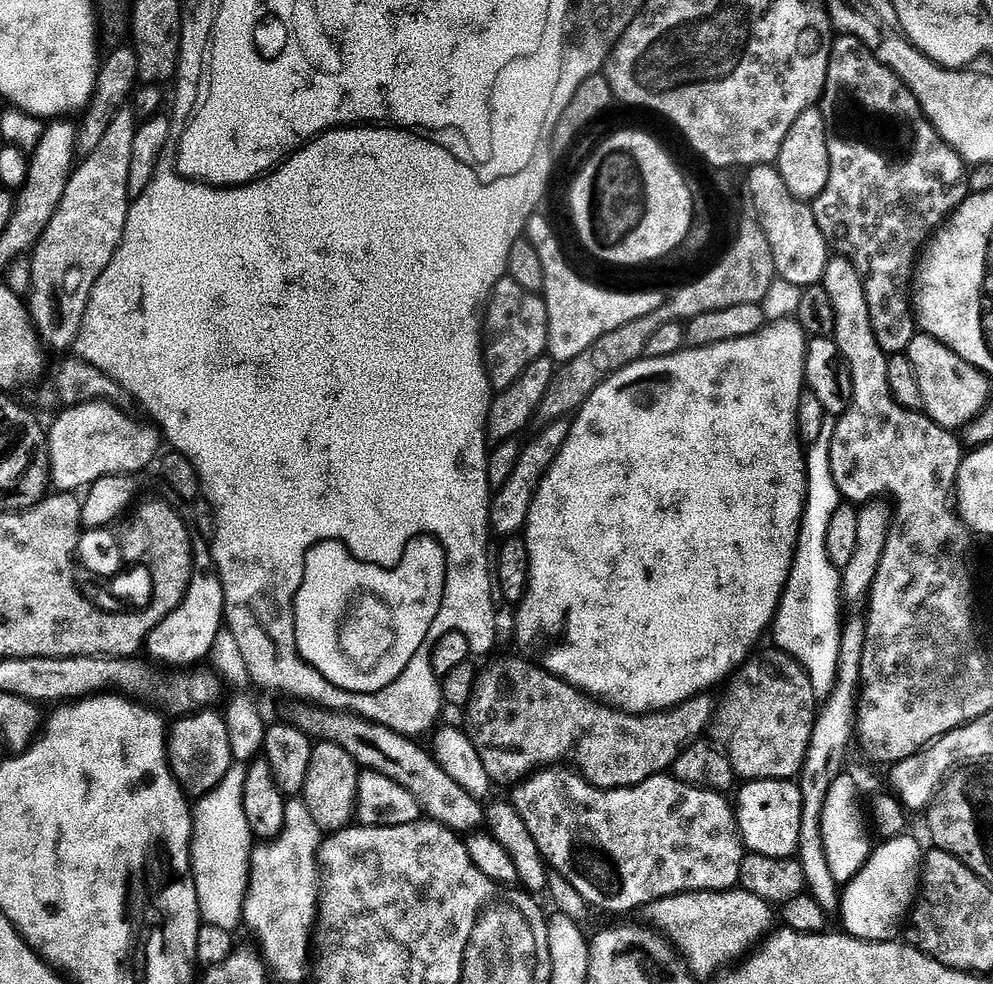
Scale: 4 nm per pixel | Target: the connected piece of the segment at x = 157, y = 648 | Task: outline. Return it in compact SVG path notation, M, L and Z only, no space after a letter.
M193 575L188 592L174 611L146 636L146 652L166 660L170 666L192 666L212 648L224 620L224 589L215 575Z

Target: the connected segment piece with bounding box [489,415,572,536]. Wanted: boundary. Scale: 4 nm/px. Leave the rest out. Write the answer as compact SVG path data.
M569 415L559 416L554 421L547 423L544 430L528 445L521 449L519 462L510 478L503 486L499 487L498 493L493 497L489 507L489 523L491 529L501 536L517 535L526 525L529 508L535 492L543 479L544 473L551 467L552 461L561 450L561 446L568 440L572 429L572 420Z

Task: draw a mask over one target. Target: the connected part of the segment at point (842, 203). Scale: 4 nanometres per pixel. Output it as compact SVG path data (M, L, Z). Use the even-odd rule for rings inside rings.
M840 34L833 39L822 100L825 105L828 103L829 113L832 111L838 119L844 120L844 128L833 127L829 131L828 152L848 152L848 196L842 196L842 200L830 200L822 193L816 197L810 212L833 241L841 240L852 247L855 271L864 277L864 293L878 346L885 354L904 354L918 335L914 304L910 299L914 269L930 237L965 199L963 187L954 190L954 186L961 186L963 176L958 173L958 168L950 174L942 162L938 166L932 152L950 151L946 150L948 143L936 133L935 126L928 120L918 98L905 86L904 80L874 56L857 36Z

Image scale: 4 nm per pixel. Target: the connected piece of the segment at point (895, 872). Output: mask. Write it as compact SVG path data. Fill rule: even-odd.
M884 854L880 866L870 866L870 870L860 870L860 873L849 880L842 892L838 916L844 919L843 931L853 936L855 940L871 940L873 942L888 942L893 939L892 931L900 924L900 919L909 915L915 901L920 883L920 865L910 864L908 854Z

